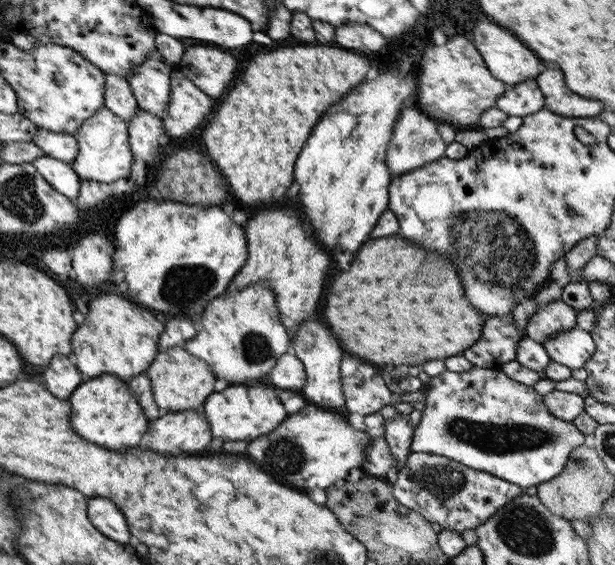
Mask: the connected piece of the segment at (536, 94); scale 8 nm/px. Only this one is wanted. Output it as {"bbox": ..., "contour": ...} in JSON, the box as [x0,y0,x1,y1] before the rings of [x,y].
{"bbox":[495,80,544,117],"contour":[[[525,80],[512,86],[495,100],[495,107],[507,116],[525,117],[534,114],[544,106],[544,95],[534,80]]]}

